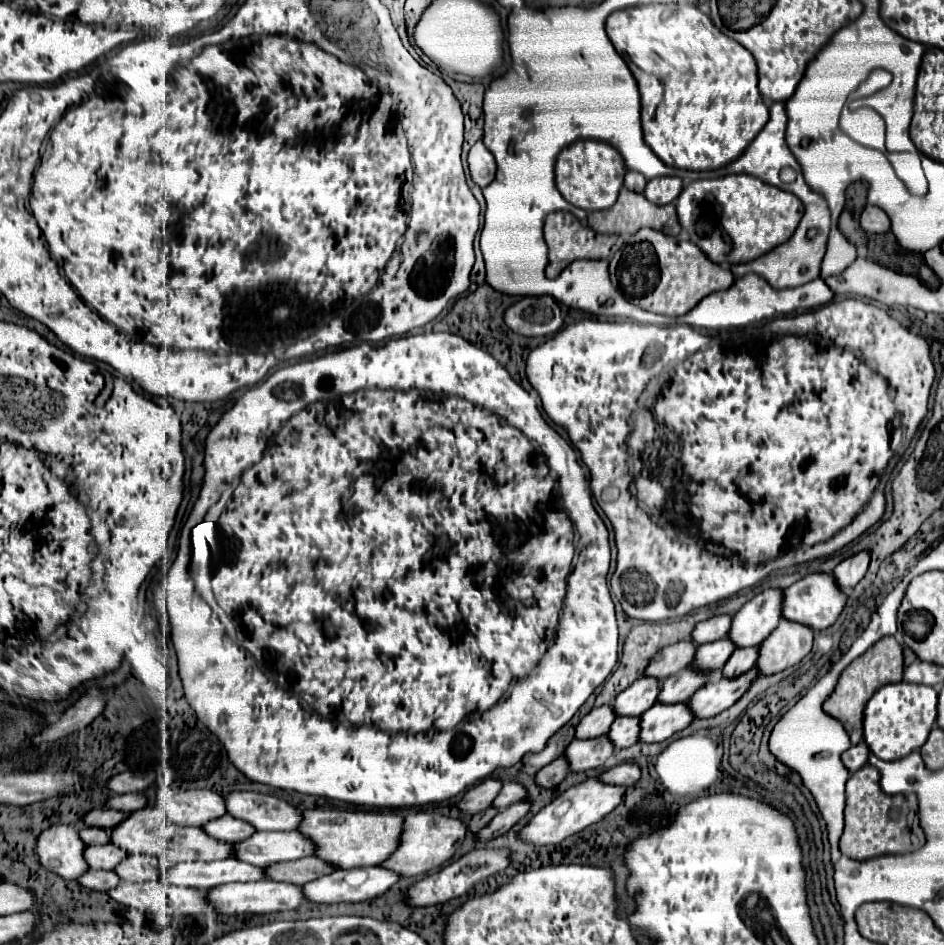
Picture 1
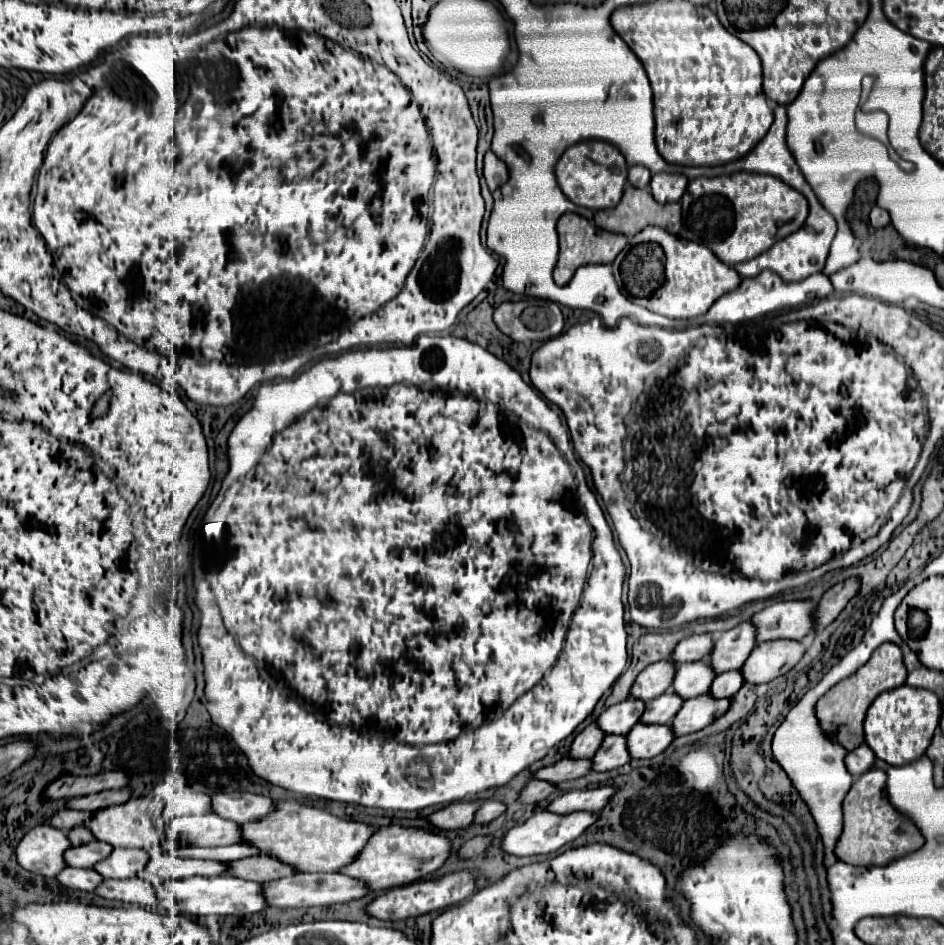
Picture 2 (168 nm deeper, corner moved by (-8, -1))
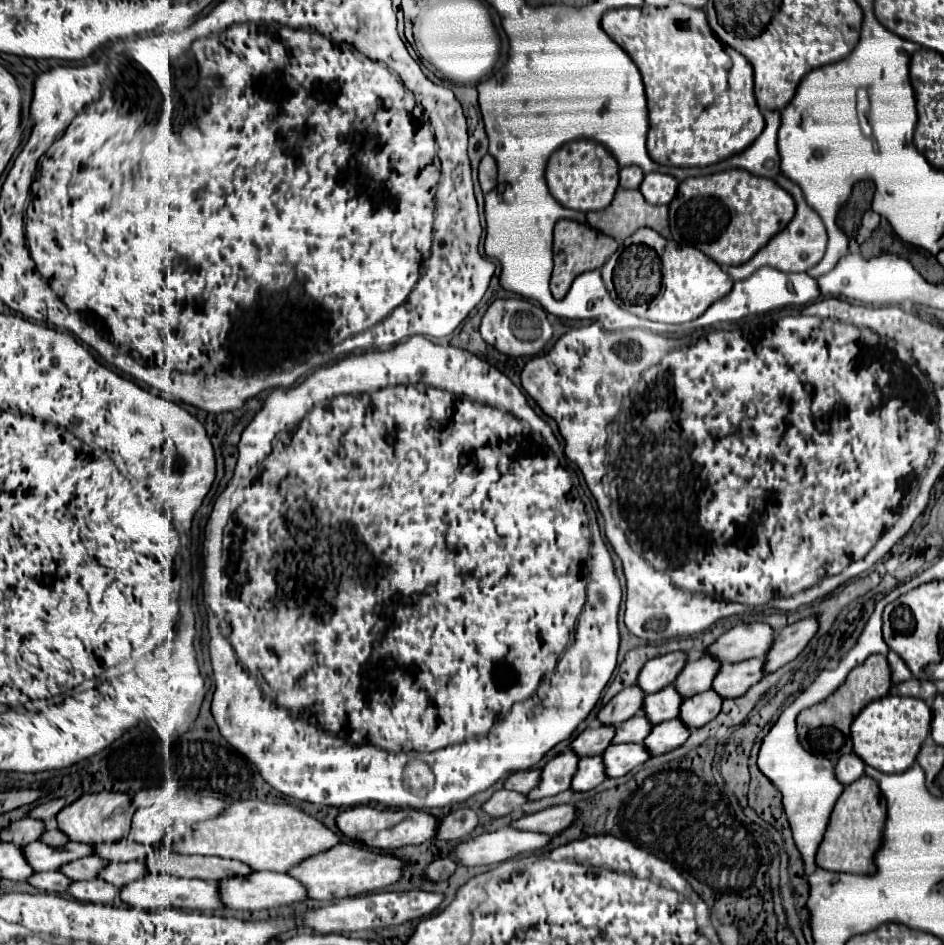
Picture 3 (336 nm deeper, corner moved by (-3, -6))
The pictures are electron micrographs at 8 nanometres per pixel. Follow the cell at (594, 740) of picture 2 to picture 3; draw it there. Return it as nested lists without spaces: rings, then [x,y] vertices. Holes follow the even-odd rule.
[[[568,749],[568,751],[560,753],[558,757],[554,757],[542,769],[542,783],[536,791],[528,793],[528,801],[548,797],[548,795],[556,795],[556,793],[562,793],[562,791],[570,789],[572,777],[574,777],[576,767],[578,767],[578,761],[580,759],[572,749]]]

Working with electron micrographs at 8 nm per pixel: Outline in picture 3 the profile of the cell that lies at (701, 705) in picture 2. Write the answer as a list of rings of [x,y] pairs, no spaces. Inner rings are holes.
[[[676,717],[672,721],[654,725],[648,739],[644,739],[644,745],[648,747],[648,751],[652,751],[652,755],[668,753],[668,751],[680,747],[690,737],[690,733],[692,733],[692,729],[682,719]]]

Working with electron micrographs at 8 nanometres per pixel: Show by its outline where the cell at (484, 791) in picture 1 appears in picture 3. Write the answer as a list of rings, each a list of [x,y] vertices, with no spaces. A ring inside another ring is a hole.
[[[374,807],[346,809],[336,817],[336,823],[344,835],[376,849],[398,849],[402,845],[420,845],[424,841],[434,839],[440,827],[440,819],[424,811],[380,811]]]

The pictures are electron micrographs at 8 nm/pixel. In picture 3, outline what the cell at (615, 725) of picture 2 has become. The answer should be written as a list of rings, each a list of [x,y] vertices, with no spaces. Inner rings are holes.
[[[598,725],[598,727],[594,727],[594,729],[582,731],[582,733],[572,741],[570,747],[578,753],[578,757],[600,755],[600,753],[604,753],[604,749],[612,743],[614,735],[616,735],[616,727]]]

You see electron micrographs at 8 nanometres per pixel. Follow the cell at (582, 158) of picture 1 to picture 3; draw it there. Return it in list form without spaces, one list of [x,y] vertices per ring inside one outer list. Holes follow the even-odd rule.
[[[572,141],[552,153],[546,167],[546,183],[556,201],[576,211],[606,209],[618,189],[618,161],[608,149],[594,141]]]

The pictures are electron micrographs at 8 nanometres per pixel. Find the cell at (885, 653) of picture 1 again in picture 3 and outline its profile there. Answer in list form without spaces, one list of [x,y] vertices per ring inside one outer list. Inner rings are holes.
[[[870,655],[860,667],[856,667],[856,671],[852,671],[852,675],[848,675],[848,679],[842,683],[842,687],[838,691],[834,691],[828,699],[824,699],[822,703],[816,703],[810,709],[804,709],[798,715],[800,743],[814,755],[824,755],[836,763],[838,757],[852,753],[850,725],[852,725],[854,717],[870,701],[888,695],[890,687],[892,687],[892,673],[890,673],[890,665],[888,665],[886,657]]]

